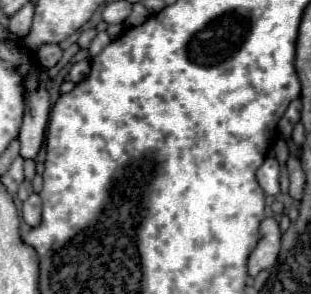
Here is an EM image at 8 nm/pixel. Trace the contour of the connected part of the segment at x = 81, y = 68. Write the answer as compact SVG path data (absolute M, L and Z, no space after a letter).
M81 60L81 62L77 62L77 64L71 66L69 78L71 78L71 82L79 84L87 74L89 74L89 62L87 62L87 60Z

